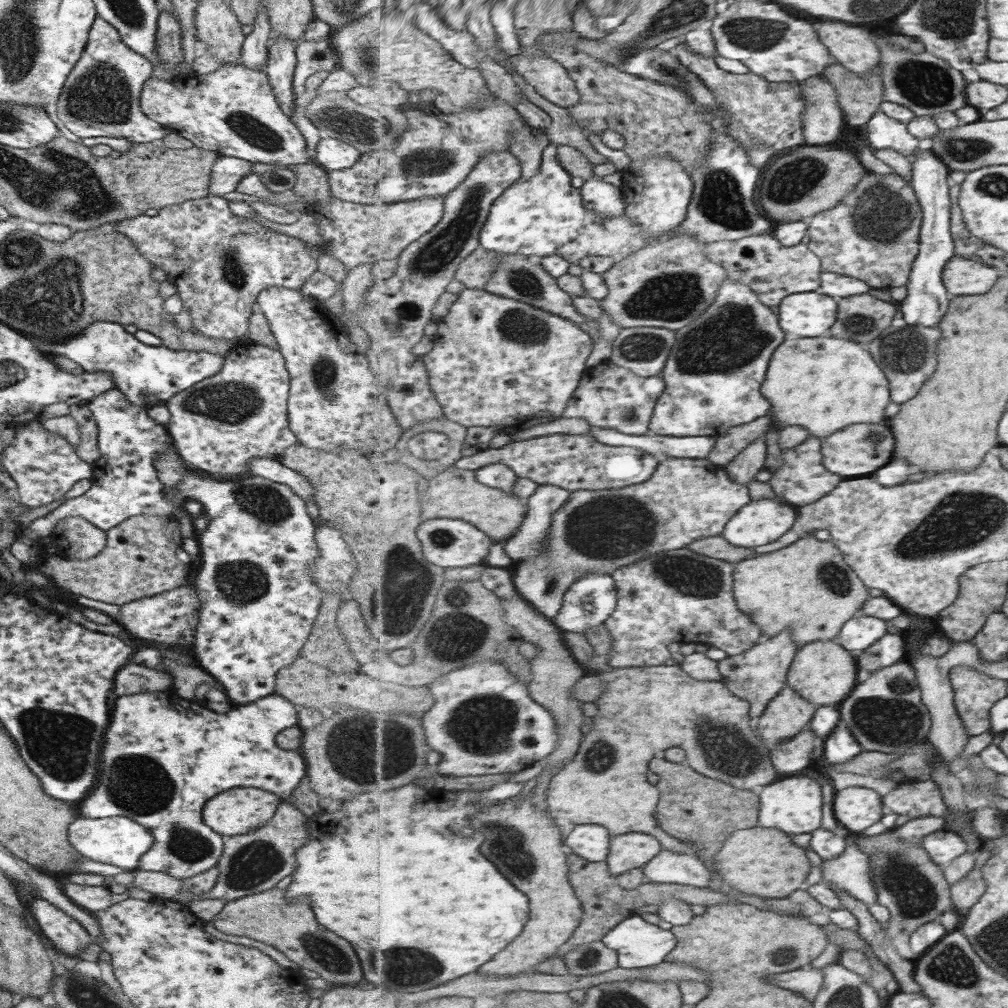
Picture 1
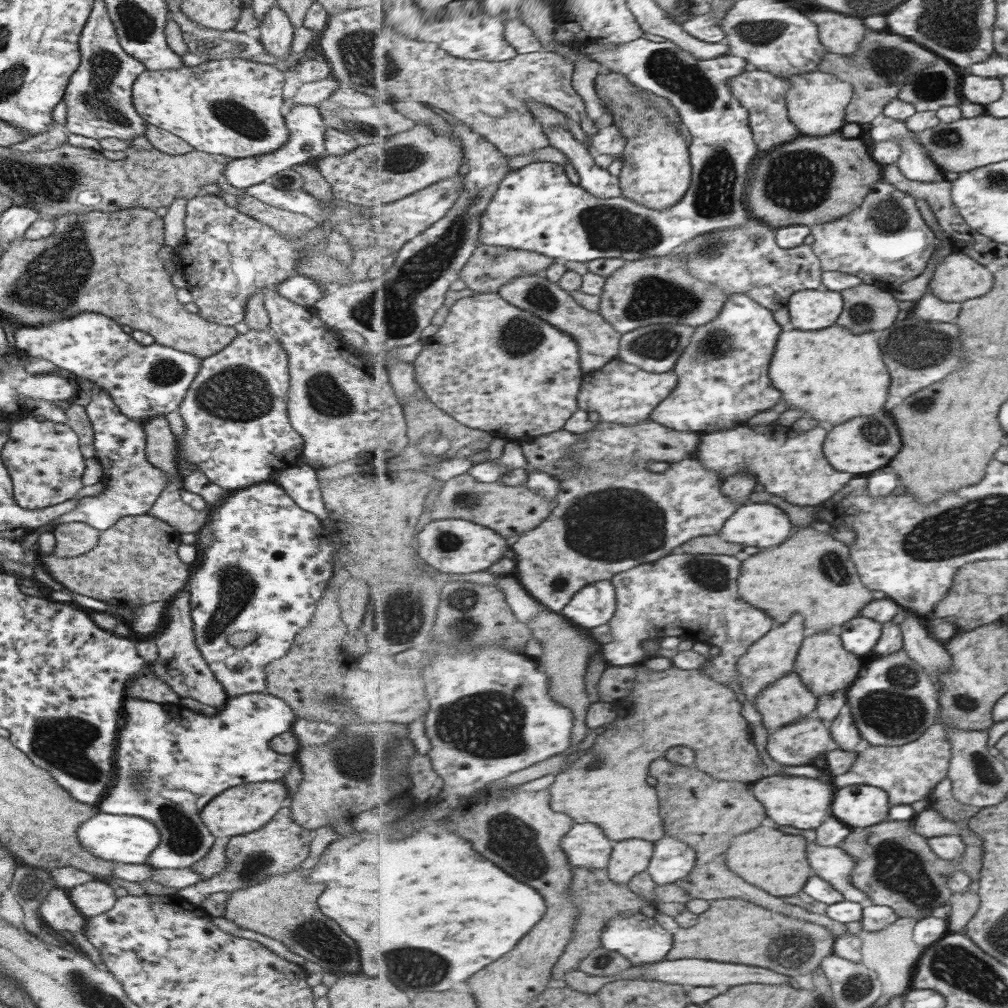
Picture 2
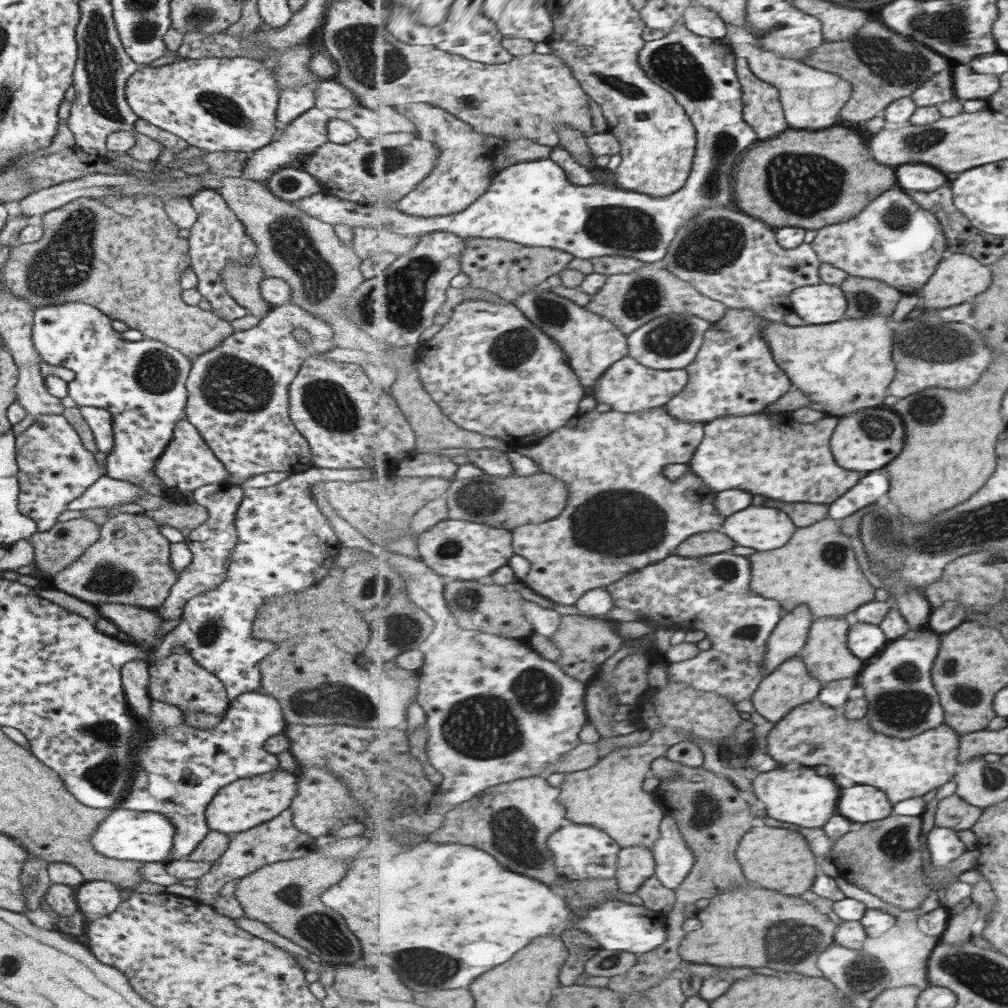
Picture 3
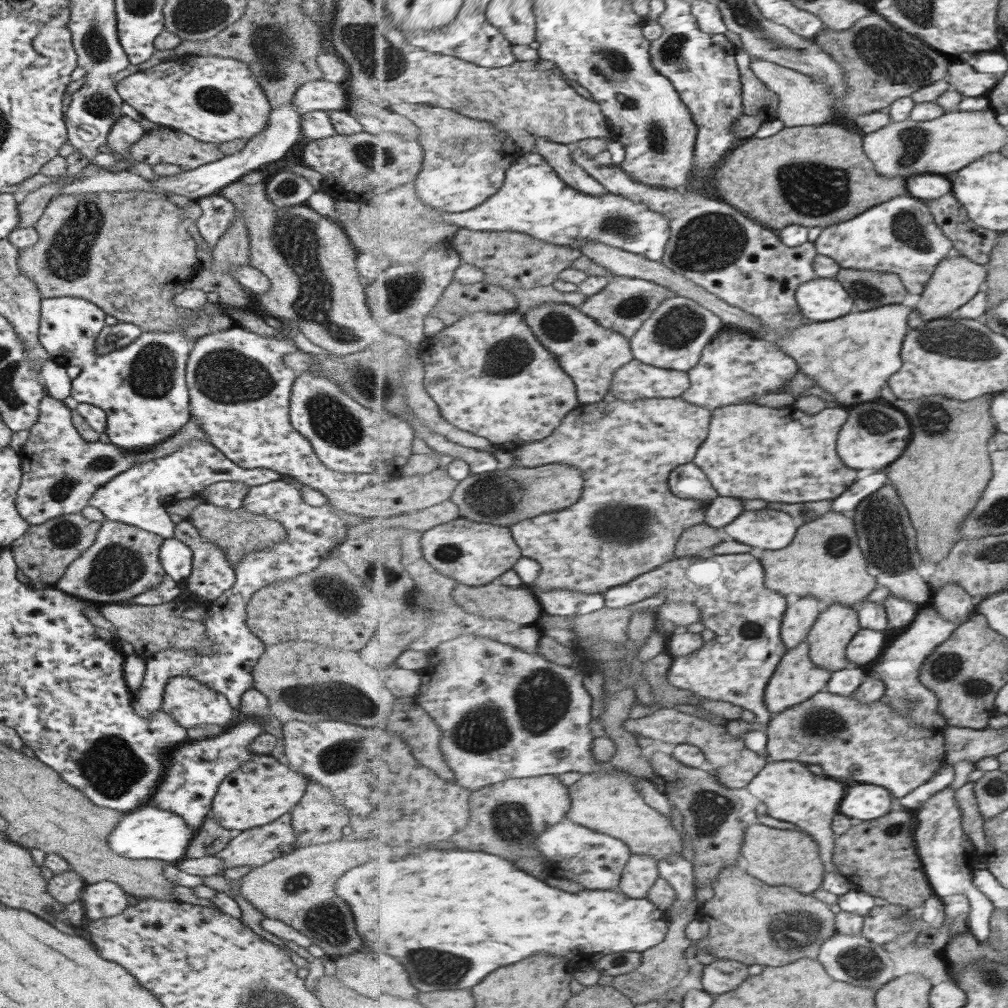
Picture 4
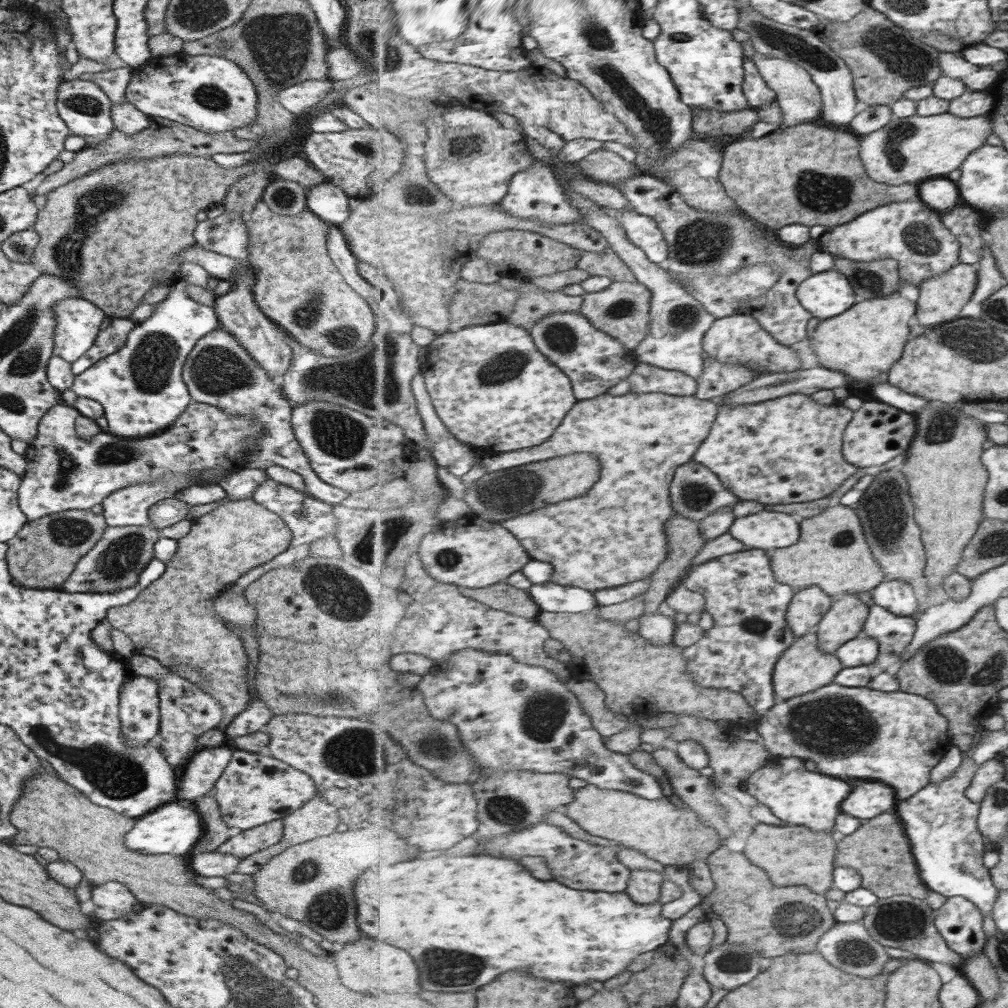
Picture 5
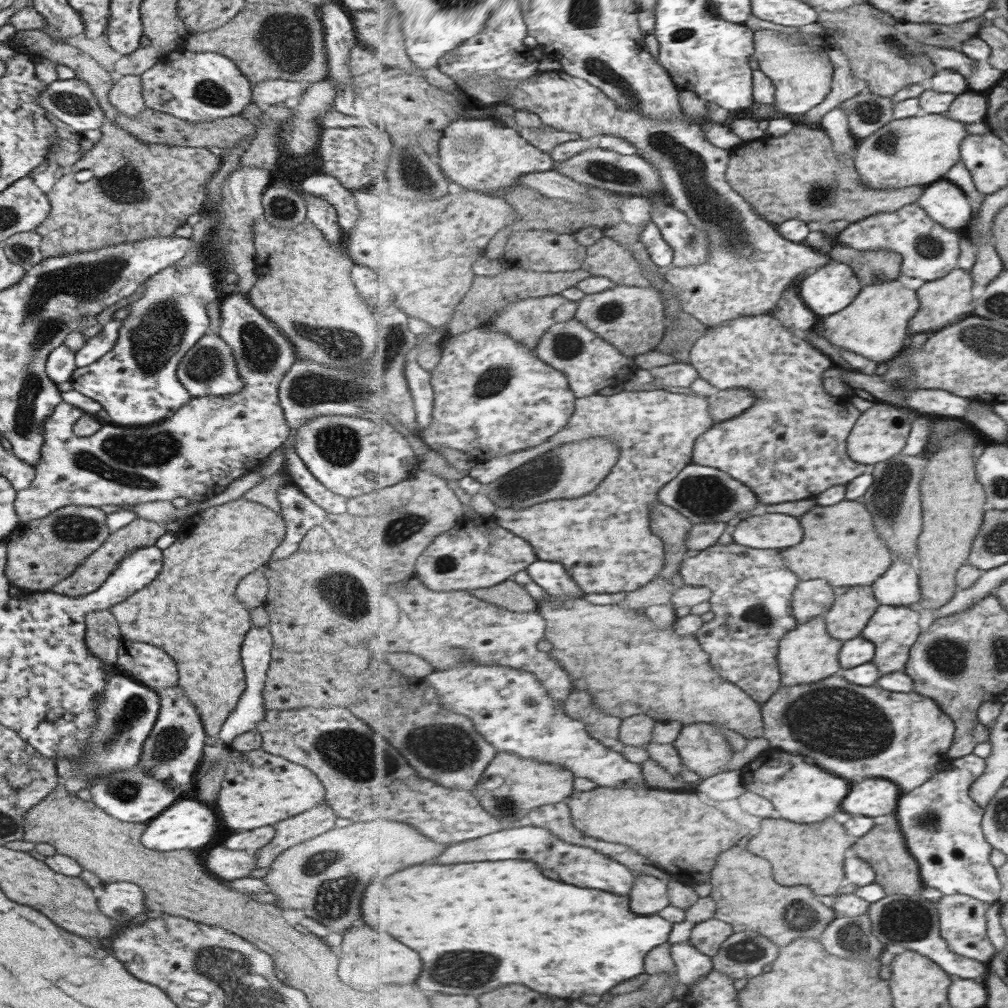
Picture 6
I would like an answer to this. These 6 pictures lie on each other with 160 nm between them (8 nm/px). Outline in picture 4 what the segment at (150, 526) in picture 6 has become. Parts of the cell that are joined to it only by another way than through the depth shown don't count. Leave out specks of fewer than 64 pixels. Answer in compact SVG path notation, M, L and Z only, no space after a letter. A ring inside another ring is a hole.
M103 521L93 544L84 550L53 584L55 589L97 606L127 603L132 596L149 591L161 582L164 570L158 559L163 538L123 522Z

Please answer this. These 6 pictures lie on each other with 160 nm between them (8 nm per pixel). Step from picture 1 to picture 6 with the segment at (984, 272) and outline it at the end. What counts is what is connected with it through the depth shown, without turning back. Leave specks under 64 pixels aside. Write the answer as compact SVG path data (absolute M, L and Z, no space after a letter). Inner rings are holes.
M956 269L943 280L925 282L917 291L920 300L918 314L910 320L909 333L934 332L944 329L955 322L957 318L963 319L967 315L973 314L973 282L974 277L969 271Z

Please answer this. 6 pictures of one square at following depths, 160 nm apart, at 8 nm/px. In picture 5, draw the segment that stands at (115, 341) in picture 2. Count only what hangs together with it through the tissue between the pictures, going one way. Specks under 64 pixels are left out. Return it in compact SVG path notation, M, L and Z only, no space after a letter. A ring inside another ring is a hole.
M183 279L167 281L165 299L154 303L150 316L134 323L123 346L100 358L81 374L75 375L70 389L79 398L95 400L103 409L107 433L135 438L154 435L167 427L190 404L181 378L184 360L195 342L220 327L213 307L189 299ZM64 298L52 306L55 315L54 345L51 351L53 356L60 356L65 362L72 363L77 360L92 344L97 336L99 324L103 322L106 314L92 302L81 298Z

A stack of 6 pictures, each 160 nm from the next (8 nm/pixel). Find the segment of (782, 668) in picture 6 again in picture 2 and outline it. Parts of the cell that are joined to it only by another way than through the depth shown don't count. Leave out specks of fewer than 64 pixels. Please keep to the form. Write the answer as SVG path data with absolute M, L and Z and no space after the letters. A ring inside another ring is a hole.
M793 671L763 689L756 698L755 708L762 715L763 725L770 733L814 714L818 699L802 682L802 677Z

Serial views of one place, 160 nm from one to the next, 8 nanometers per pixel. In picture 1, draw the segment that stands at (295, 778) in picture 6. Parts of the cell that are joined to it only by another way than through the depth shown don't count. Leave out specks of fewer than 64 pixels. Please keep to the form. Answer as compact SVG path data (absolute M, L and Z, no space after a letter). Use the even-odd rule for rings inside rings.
M233 788L231 792L221 792L204 802L202 808L202 821L213 832L217 832L223 838L235 835L247 834L259 826L263 826L275 812L279 800L271 796L271 792L263 792L259 788Z

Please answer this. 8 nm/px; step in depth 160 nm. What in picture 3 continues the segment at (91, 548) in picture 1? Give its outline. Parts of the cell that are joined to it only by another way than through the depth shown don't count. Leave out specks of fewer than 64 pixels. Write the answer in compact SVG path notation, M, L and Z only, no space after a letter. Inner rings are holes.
M74 518L67 521L55 521L47 531L35 531L26 539L33 547L33 560L30 562L32 574L52 578L56 572L75 562L83 551L97 540L100 526L87 518Z

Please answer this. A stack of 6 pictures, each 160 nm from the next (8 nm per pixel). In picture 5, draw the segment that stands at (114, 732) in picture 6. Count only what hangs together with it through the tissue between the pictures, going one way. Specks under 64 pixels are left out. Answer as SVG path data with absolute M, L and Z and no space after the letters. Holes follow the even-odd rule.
M128 674L118 693L118 727L126 744L152 741L159 722L157 683L148 677Z

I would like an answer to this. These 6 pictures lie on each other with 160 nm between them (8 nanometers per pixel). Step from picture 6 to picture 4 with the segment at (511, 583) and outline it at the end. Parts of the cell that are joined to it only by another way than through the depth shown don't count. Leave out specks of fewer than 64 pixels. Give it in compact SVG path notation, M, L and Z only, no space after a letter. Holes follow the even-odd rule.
M493 582L483 586L474 587L459 583L454 588L455 601L469 613L483 616L487 619L511 620L515 624L527 626L538 625L542 618L542 607L539 605L535 593L530 586L508 587L501 582Z

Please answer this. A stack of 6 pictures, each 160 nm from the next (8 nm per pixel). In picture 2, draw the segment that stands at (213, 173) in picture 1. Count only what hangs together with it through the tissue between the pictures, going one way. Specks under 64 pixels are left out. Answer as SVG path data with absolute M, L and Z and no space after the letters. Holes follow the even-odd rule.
M293 104L284 108L283 112L285 129L289 131L287 143L275 152L251 156L251 158L232 159L223 167L222 176L225 176L227 184L236 189L247 189L249 186L267 181L270 176L277 174L280 170L290 169L295 165L307 162L309 158L315 158L324 154L324 134L326 128L323 125L321 116L317 112L317 106L311 104Z

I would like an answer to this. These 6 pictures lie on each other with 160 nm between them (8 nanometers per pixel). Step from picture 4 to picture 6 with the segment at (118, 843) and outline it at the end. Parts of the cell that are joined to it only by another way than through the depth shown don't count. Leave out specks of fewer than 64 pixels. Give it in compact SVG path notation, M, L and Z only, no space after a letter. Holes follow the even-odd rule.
M175 800L147 822L141 833L140 841L145 848L151 849L153 852L181 851L187 850L187 848L195 850L195 848L201 848L211 842L211 838L215 834L215 826L217 826L217 820L209 806L205 806L197 800L179 800L179 802Z

